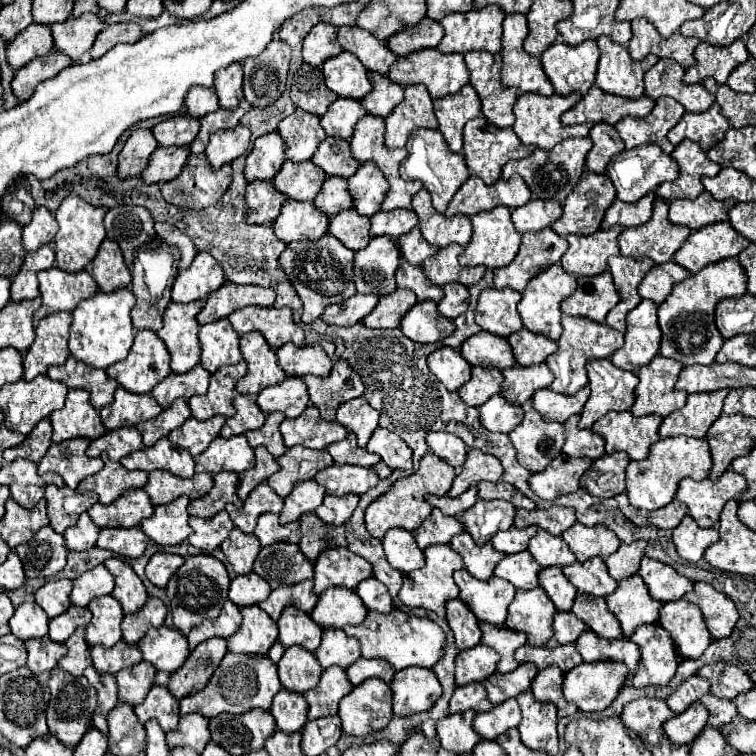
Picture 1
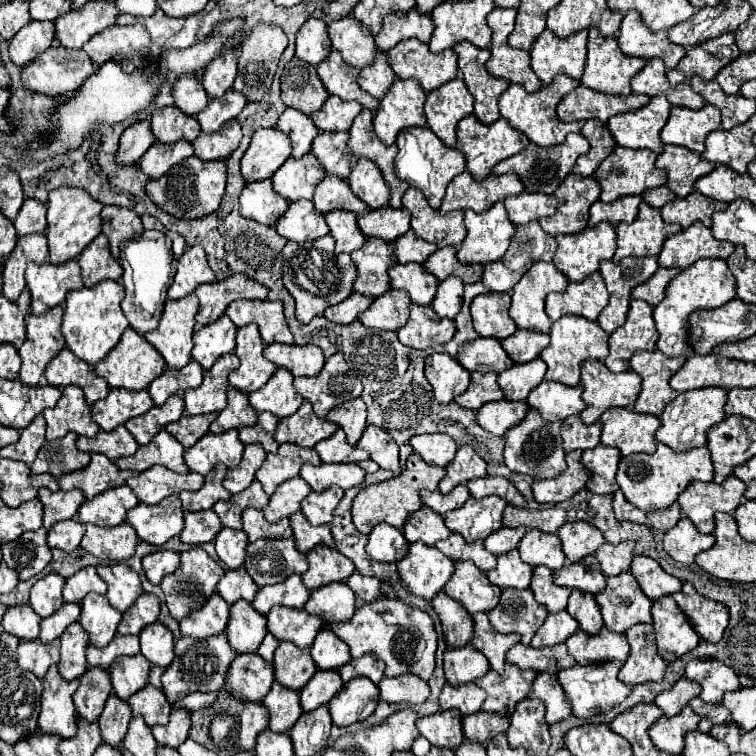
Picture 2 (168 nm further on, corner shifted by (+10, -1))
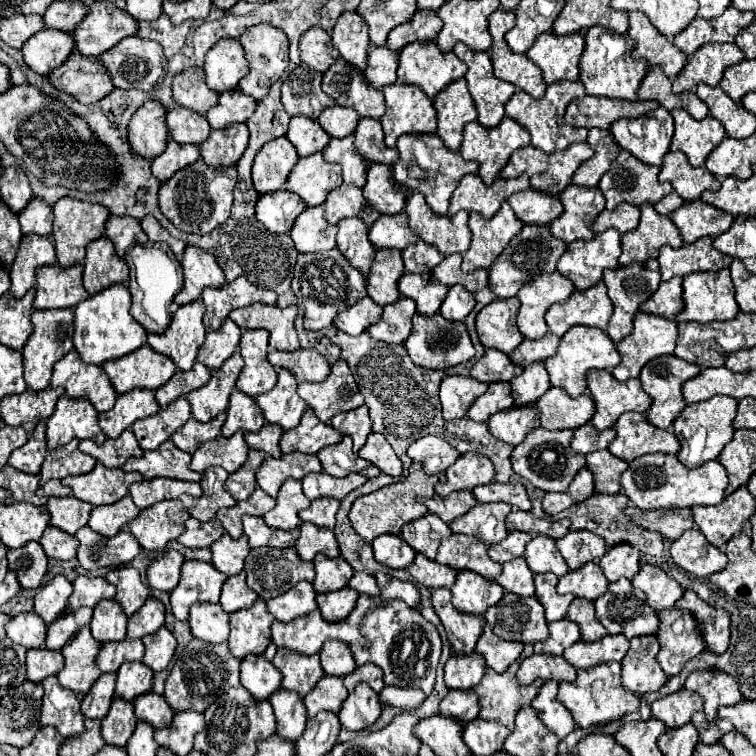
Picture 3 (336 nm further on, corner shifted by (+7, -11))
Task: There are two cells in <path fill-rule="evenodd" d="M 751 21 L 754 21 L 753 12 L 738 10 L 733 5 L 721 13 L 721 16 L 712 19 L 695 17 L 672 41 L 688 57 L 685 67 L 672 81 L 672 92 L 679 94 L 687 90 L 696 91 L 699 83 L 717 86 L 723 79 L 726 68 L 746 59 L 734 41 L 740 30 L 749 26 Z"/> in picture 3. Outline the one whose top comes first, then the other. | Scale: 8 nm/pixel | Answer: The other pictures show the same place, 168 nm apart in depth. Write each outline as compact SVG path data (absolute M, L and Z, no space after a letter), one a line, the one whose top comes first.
M732 5L721 16L712 19L695 17L672 43L689 57L703 44L734 43L740 30L749 26L751 21L754 21L753 12L741 11Z
M708 43L703 44L697 49L693 55L689 55L687 63L683 70L672 81L672 92L679 94L687 90L696 91L696 86L699 83L705 83L709 86L717 86L719 81L723 79L725 69L729 66L739 64L745 60L745 54L739 49L739 46L734 43Z

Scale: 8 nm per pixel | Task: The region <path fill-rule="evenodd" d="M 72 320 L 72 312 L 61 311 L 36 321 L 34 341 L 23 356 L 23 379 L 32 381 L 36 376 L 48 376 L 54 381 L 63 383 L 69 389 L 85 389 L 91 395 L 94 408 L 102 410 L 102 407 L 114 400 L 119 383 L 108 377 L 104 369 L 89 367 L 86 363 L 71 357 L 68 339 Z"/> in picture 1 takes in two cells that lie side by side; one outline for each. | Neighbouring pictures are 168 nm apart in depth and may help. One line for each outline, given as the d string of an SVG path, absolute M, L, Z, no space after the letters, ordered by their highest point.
M61 311L36 321L35 338L23 356L23 379L47 376L51 366L63 365L71 357L68 346L72 312Z
M68 357L63 365L51 366L47 376L63 383L69 389L85 389L91 395L91 403L97 410L111 403L119 383L108 377L104 369L89 367L74 357Z

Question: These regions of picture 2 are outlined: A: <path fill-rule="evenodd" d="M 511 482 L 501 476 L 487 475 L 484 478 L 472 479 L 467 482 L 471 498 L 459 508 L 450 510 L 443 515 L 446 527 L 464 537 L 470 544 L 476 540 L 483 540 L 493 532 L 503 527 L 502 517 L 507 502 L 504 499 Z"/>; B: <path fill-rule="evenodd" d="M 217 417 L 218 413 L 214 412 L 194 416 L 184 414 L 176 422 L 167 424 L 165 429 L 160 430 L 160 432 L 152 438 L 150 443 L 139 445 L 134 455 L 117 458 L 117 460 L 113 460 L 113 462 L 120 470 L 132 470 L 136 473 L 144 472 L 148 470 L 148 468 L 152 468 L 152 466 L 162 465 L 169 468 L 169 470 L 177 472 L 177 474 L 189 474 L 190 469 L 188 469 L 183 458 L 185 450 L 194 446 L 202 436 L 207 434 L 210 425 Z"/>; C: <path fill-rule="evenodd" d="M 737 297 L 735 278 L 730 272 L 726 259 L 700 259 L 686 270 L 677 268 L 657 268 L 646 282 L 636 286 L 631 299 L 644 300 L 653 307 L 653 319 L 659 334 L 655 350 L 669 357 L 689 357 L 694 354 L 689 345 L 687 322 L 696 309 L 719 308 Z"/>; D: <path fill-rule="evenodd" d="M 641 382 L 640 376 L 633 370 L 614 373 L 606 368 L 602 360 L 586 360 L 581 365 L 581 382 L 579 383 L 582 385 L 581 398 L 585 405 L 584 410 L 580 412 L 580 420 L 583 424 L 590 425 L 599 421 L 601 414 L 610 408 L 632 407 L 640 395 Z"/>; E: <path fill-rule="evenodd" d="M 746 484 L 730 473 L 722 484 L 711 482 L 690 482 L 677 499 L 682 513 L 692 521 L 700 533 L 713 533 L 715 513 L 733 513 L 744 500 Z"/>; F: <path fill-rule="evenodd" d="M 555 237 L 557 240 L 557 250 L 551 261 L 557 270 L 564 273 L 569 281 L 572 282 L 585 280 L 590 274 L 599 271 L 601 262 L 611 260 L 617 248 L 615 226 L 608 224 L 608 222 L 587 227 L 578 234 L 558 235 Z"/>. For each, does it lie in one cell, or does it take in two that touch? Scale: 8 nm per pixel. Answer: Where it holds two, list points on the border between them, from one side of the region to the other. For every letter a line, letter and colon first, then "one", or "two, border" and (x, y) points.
A: two, border (471, 497), (479, 499), (495, 494), (503, 499)
B: two, border (165, 428), (175, 439), (185, 449)
C: two, border (680, 270), (665, 287), (661, 300), (653, 307)
D: one
E: one
F: one

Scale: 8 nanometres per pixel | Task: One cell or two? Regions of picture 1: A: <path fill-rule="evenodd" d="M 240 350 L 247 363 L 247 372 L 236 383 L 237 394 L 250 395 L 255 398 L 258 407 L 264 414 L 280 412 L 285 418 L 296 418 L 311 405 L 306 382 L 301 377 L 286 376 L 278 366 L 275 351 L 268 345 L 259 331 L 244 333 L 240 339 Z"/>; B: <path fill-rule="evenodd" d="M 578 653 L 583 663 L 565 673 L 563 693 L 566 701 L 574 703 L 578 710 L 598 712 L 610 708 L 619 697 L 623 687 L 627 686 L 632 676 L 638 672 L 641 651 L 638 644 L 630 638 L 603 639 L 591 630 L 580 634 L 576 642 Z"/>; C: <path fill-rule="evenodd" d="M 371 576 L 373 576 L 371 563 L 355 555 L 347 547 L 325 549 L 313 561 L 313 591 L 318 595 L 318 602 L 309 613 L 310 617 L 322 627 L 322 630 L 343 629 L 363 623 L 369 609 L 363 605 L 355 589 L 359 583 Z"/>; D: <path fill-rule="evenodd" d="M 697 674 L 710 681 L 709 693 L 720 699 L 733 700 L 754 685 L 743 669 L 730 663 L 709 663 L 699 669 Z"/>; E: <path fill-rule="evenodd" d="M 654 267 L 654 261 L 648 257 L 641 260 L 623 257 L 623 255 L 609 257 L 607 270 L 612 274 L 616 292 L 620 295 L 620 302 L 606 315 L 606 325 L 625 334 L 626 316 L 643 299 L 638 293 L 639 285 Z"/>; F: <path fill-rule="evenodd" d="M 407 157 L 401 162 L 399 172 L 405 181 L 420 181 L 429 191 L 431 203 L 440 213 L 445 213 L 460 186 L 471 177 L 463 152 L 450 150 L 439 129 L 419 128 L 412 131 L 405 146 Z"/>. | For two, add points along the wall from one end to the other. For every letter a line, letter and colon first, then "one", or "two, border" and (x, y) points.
A: two, border (287, 376), (280, 382), (267, 386), (256, 398)
B: two, border (583, 662), (618, 660), (627, 669), (626, 679), (628, 682)
C: two, border (354, 590), (346, 586), (330, 586), (318, 596)
D: one
E: one
F: one

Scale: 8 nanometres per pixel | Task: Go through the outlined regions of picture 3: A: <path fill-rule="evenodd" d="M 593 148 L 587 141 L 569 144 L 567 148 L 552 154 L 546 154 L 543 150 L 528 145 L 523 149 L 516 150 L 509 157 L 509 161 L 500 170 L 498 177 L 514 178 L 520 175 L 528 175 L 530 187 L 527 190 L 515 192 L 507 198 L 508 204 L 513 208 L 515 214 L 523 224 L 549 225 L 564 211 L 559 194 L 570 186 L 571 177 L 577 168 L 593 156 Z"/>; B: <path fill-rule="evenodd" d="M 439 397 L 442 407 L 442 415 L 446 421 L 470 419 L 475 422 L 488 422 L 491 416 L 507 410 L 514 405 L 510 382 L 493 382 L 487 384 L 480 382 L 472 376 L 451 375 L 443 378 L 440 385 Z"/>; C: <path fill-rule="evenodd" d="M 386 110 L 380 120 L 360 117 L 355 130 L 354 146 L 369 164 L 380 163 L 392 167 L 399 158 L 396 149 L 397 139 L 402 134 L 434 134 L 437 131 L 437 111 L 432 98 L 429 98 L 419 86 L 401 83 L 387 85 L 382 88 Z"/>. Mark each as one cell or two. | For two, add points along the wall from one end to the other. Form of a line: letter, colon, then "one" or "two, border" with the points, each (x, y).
A: two, border (530, 187), (544, 191), (558, 195)
B: two, border (489, 384), (485, 391), (468, 408), (466, 411), (467, 417)
C: two, border (380, 120), (384, 143), (389, 147), (395, 148)

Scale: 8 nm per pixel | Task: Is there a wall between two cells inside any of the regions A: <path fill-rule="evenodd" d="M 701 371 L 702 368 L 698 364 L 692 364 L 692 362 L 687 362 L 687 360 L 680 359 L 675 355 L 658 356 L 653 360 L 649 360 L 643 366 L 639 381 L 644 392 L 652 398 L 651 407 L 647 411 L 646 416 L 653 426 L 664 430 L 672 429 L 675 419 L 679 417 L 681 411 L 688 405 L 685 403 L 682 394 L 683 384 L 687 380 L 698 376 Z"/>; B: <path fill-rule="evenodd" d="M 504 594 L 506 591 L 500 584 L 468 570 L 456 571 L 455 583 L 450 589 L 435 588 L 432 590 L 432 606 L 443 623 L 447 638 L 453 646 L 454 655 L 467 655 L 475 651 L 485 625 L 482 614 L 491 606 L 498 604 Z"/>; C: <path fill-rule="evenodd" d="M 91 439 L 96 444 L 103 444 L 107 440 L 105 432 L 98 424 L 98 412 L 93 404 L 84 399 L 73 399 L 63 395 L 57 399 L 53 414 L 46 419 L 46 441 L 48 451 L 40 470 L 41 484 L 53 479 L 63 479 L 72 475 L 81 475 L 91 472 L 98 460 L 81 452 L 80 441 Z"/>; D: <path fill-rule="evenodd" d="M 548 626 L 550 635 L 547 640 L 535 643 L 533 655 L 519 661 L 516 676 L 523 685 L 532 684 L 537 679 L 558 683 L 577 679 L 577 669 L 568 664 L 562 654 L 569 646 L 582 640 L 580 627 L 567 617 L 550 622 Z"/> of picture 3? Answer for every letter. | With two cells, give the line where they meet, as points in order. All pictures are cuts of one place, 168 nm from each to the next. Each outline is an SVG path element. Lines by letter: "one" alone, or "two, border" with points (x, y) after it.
A: one
B: two, border (450, 589), (452, 605), (458, 611), (481, 614)
C: two, border (80, 440), (73, 438), (63, 445), (48, 450)
D: two, border (534, 653), (541, 652), (561, 655)

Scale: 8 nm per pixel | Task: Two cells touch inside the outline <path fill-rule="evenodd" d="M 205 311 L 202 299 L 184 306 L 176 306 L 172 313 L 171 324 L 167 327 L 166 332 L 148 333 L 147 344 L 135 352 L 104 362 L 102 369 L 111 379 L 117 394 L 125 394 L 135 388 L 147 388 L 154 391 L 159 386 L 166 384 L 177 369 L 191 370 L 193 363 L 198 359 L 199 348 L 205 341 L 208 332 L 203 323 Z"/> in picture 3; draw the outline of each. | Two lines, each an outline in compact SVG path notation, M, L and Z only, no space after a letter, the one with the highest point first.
M202 299L176 306L166 332L148 333L147 344L155 352L169 356L179 370L191 370L208 332L203 323L205 311Z
M145 344L122 358L104 362L102 369L120 395L135 388L157 390L170 380L178 368L169 356L155 352L149 344Z

